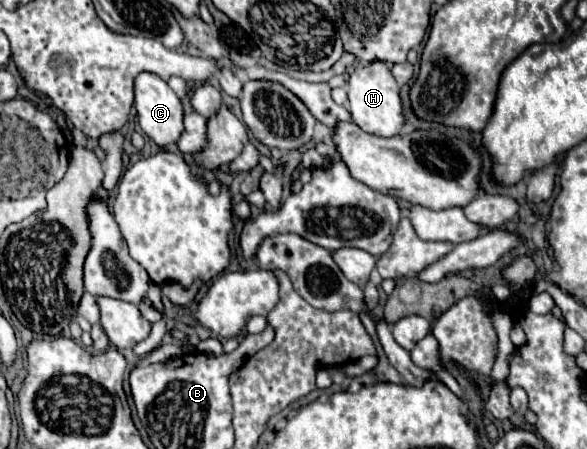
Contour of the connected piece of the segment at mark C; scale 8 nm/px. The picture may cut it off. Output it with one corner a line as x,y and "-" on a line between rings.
139,73
133,83
133,95
135,95
135,109
141,129
159,145
173,145
177,137
181,135
181,117
183,117
183,105
181,99
173,93
173,89
155,73

